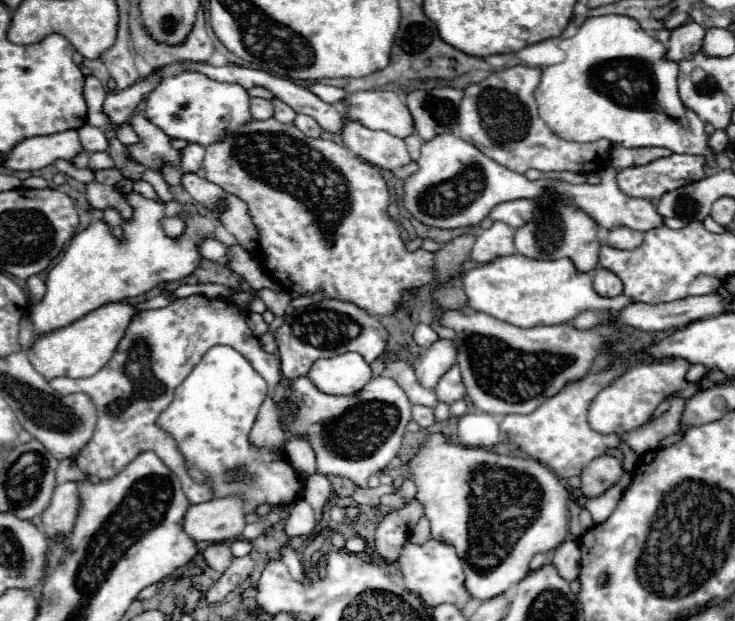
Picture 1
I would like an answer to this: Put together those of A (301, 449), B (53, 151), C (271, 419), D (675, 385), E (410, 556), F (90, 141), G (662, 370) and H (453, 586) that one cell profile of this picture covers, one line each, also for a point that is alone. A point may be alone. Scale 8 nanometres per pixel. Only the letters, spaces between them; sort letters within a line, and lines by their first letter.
A
B
C
D G
E H
F

